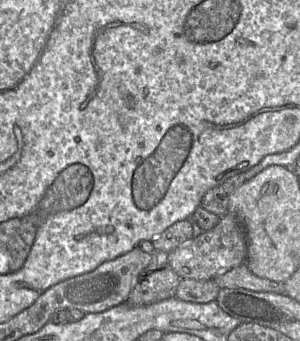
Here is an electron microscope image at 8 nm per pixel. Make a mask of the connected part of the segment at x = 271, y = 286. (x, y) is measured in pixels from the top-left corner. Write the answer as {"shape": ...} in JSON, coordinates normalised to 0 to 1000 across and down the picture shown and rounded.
{"shape":[[[820,774],[783,783],[717,812],[720,833],[737,848],[807,845],[853,856],[947,859],[947,830],[853,809]]]}

